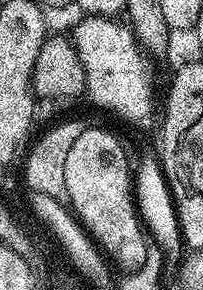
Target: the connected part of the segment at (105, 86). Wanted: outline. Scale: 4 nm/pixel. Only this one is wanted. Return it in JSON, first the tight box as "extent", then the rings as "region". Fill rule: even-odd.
{"extent":[72,16,150,122],"region":[[[86,16],[72,33],[74,48],[86,73],[86,94],[102,110],[111,110],[126,122],[142,122],[150,112],[150,78],[146,75],[144,55],[134,41],[129,25],[110,16]]]}

